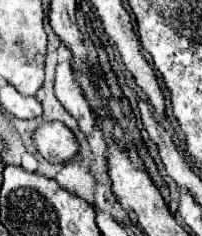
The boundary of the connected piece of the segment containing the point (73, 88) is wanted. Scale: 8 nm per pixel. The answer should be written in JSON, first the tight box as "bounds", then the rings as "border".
{"bounds":[54,62,96,138],"border":[[[68,62],[56,66],[54,90],[56,90],[56,98],[60,100],[60,104],[76,118],[76,122],[78,122],[80,130],[86,134],[86,138],[90,138],[94,132],[96,118],[92,114],[90,104],[82,96],[82,90],[76,82],[76,74]]]}

